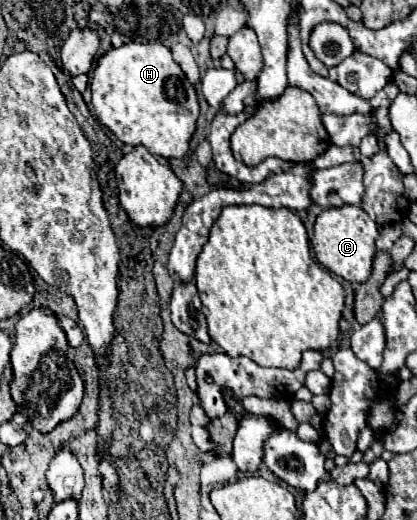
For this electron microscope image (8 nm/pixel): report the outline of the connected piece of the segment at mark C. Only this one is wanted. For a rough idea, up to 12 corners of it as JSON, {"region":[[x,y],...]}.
{"region":[[346,204],[316,218],[316,260],[350,284],[372,274],[376,222]]}

